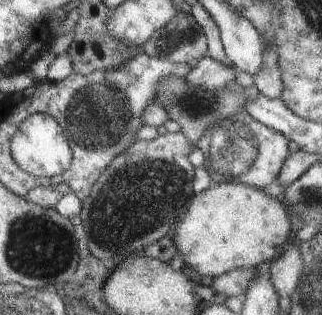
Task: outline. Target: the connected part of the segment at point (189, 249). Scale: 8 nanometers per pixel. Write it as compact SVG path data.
M216 181L216 185L192 197L184 219L176 227L174 245L184 255L186 265L194 267L196 273L200 275L212 277L209 286L214 289L215 293L234 297L244 294L248 285L252 283L254 266L264 261L272 261L285 249L286 243L291 241L295 225L293 221L288 221L289 216L282 202L268 197L262 190L238 182L220 183Z

